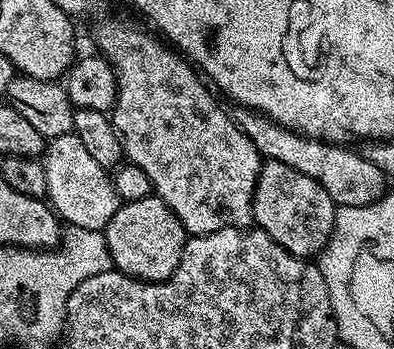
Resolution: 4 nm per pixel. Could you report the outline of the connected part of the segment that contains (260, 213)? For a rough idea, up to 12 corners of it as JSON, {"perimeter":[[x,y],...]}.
{"perimeter":[[279,160],[260,165],[253,222],[285,252],[322,254],[329,192]]}

